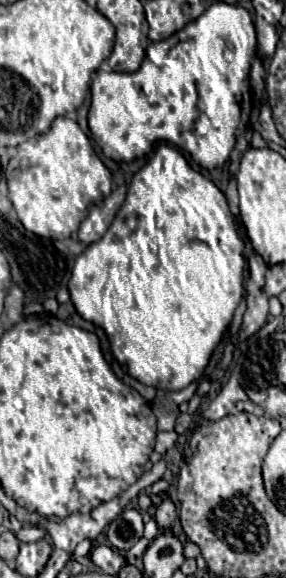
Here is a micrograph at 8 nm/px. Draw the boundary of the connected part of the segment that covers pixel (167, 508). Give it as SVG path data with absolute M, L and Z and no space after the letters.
M170 498L162 500L162 504L160 504L158 510L156 510L154 520L158 522L158 526L160 526L162 530L170 530L172 524L174 524L174 518L176 518L176 504L174 504Z

